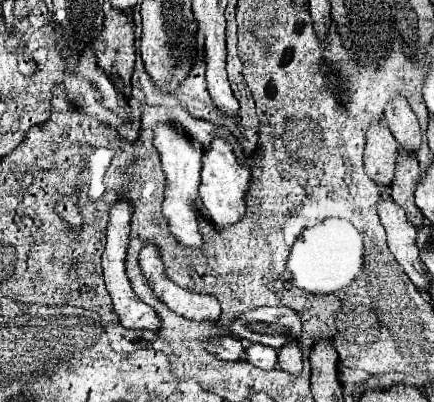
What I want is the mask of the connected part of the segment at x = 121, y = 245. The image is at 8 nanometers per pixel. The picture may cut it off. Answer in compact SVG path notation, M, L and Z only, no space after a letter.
M117 198L111 204L111 214L109 214L109 222L107 222L107 244L105 244L105 252L103 252L103 276L105 276L105 286L107 292L113 300L115 312L119 314L119 320L125 328L135 328L135 330L151 330L151 332L159 332L161 330L161 320L157 316L157 312L147 306L145 302L141 302L141 298L133 292L131 282L127 278L125 272L125 262L127 262L127 248L129 248L129 226L131 226L131 212L133 212L133 204L127 198Z

